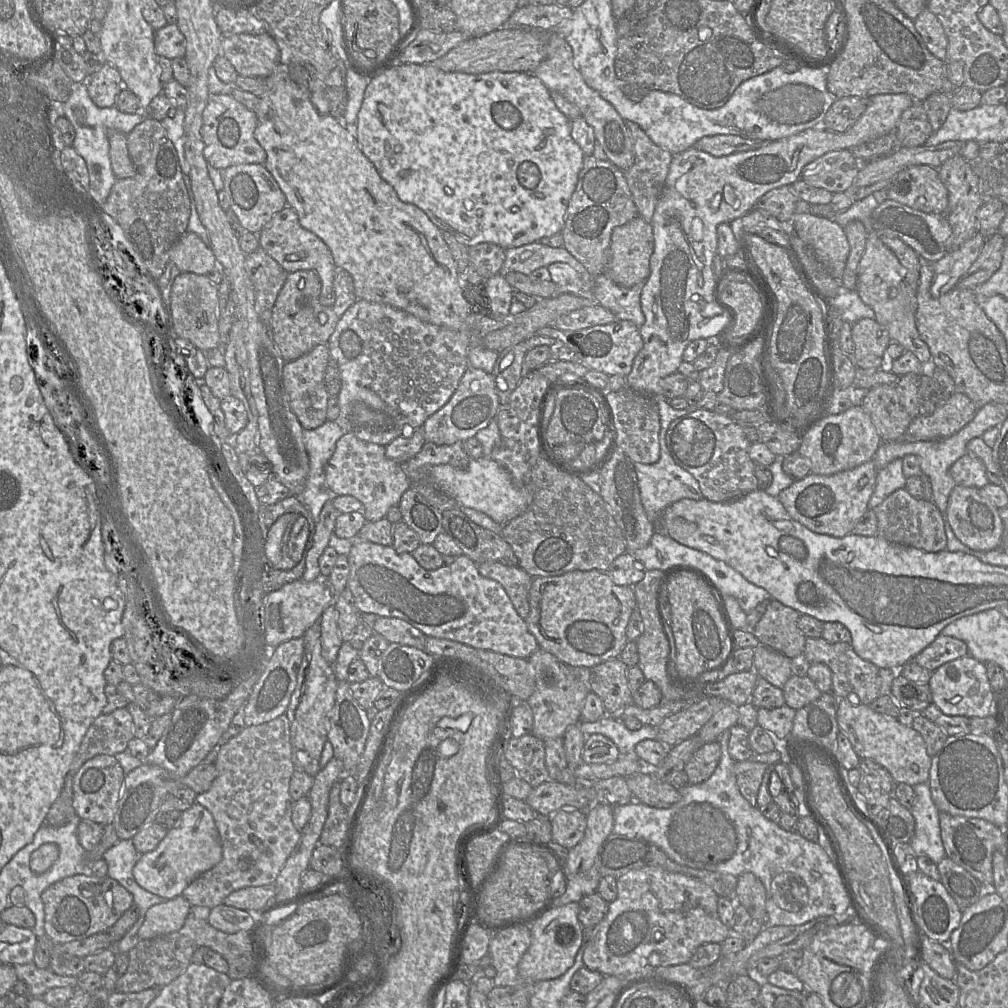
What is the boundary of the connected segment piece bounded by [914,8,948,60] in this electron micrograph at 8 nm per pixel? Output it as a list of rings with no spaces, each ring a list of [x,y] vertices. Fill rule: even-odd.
[[[925,8],[914,20],[914,26],[927,49],[938,59],[945,60],[948,39],[937,17]]]

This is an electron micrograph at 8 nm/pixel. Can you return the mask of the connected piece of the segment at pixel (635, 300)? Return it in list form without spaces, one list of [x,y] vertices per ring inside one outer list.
[[[606,273],[594,277],[592,297],[613,313],[616,320],[629,320],[637,327],[645,323],[641,292],[645,282],[625,288],[614,283]]]

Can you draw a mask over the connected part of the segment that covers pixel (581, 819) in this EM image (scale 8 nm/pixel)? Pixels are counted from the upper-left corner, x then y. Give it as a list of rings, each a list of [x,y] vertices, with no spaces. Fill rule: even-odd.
[[[561,809],[549,818],[552,841],[571,849],[583,839],[587,827],[586,810]]]

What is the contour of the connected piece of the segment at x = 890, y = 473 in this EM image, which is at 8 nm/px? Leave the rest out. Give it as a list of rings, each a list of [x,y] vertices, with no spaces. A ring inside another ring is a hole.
[[[896,459],[877,471],[874,492],[868,502],[868,510],[875,509],[890,494],[904,489],[906,477],[902,471],[902,459]]]

